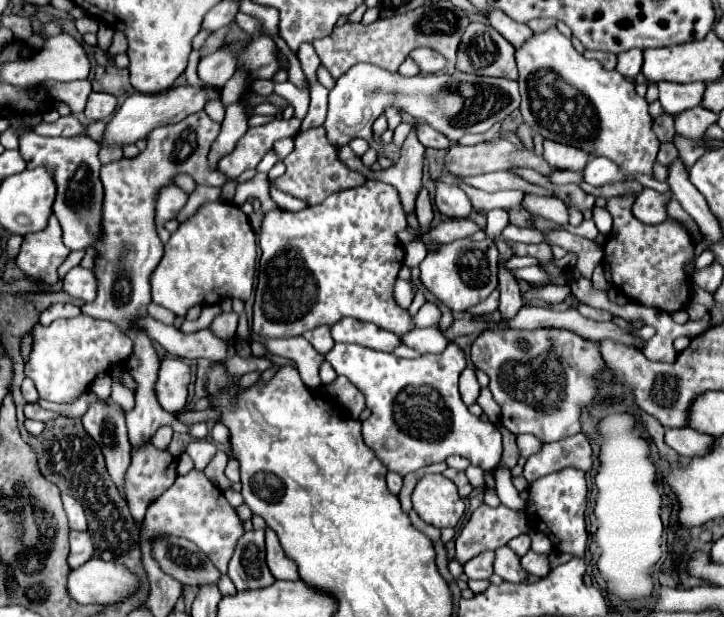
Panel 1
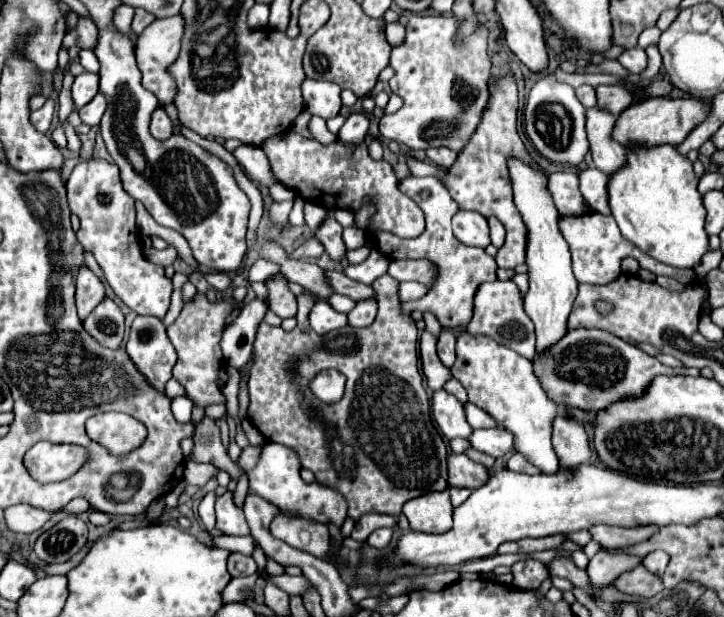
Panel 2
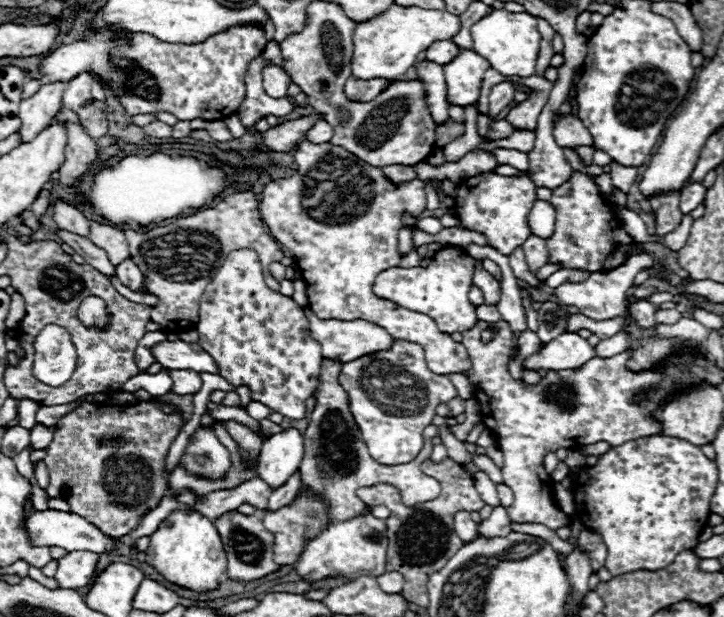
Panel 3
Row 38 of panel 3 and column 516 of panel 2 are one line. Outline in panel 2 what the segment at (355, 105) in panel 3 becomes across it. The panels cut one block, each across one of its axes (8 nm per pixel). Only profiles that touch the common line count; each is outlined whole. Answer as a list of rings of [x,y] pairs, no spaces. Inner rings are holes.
[[[496,280],[496,282],[486,282],[484,286],[480,286],[480,290],[476,292],[474,298],[474,316],[468,324],[468,332],[472,334],[484,334],[494,338],[496,342],[500,342],[502,346],[508,346],[510,350],[518,352],[520,356],[532,360],[536,356],[536,338],[534,338],[534,324],[532,320],[526,316],[524,308],[522,308],[522,294],[518,290],[518,286],[508,280]]]

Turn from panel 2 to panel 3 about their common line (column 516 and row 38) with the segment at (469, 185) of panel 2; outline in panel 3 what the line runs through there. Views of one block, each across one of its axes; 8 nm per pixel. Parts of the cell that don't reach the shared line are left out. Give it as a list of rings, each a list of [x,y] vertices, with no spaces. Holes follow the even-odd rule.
[[[236,26],[234,30],[228,30],[226,34],[216,34],[214,38],[208,38],[202,44],[170,44],[150,34],[138,32],[132,36],[132,46],[130,46],[126,40],[116,40],[112,38],[110,32],[104,32],[86,42],[62,44],[42,60],[40,68],[42,68],[42,80],[46,82],[58,82],[58,80],[70,82],[70,78],[74,78],[74,74],[80,72],[92,72],[104,78],[120,98],[126,112],[132,116],[166,110],[174,114],[178,120],[194,120],[194,118],[224,120],[226,116],[234,114],[242,104],[246,96],[244,74],[248,70],[248,64],[262,54],[266,42],[268,40],[264,36],[264,30],[258,30],[256,26]]]

